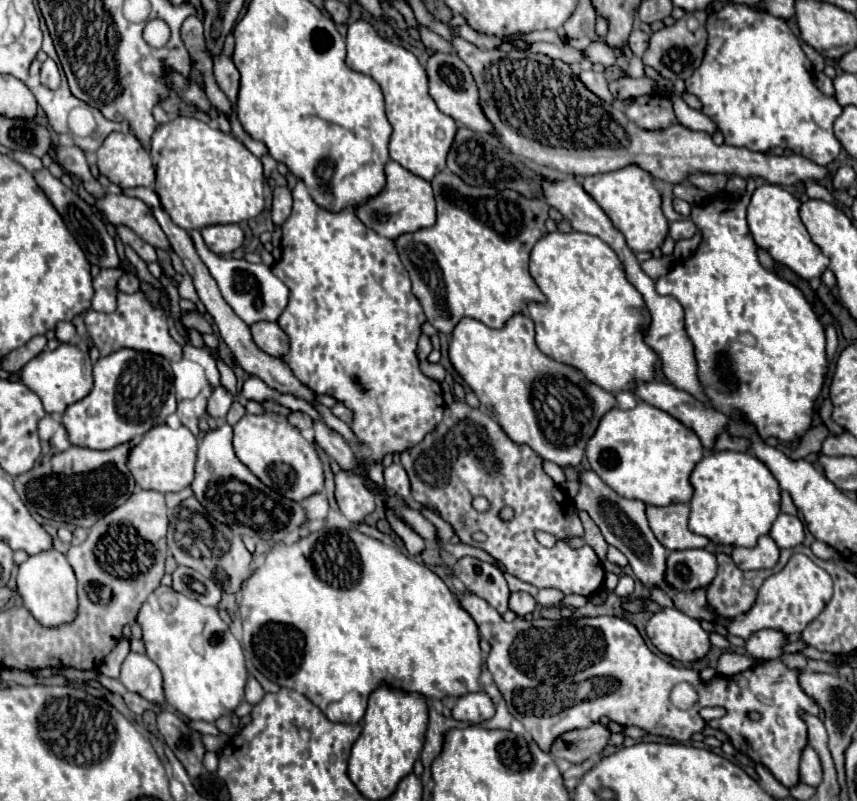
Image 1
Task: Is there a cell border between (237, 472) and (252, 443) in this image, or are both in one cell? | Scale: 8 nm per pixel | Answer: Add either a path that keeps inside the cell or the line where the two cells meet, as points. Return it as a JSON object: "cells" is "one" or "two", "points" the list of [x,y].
{"cells":"two","points":[[233,427],[233,447],[240,462],[245,464],[268,488],[280,493],[288,498],[288,500],[300,503]]}

